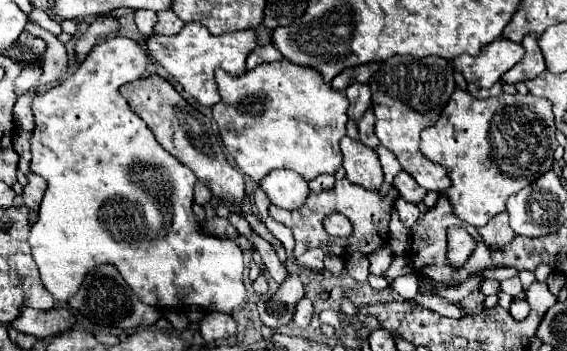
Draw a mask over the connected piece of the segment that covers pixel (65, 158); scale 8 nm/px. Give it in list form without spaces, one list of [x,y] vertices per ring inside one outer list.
[[[107,38],[87,54],[79,70],[61,86],[35,96],[31,172],[47,180],[47,190],[39,218],[29,234],[33,260],[39,266],[43,286],[57,302],[67,302],[79,290],[91,268],[115,264],[131,290],[147,306],[173,308],[177,312],[199,306],[203,312],[235,314],[249,302],[243,284],[245,266],[239,244],[197,230],[197,220],[191,212],[195,174],[157,144],[147,124],[133,114],[127,100],[119,94],[119,86],[139,80],[145,74],[145,66],[147,56],[137,42],[129,38]]]

